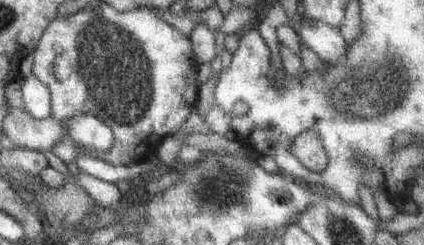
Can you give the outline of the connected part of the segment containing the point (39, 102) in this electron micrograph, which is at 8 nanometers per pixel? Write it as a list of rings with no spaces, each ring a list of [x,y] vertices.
[[[35,76],[21,77],[20,80],[24,110],[35,119],[51,117],[51,92],[47,85]]]

